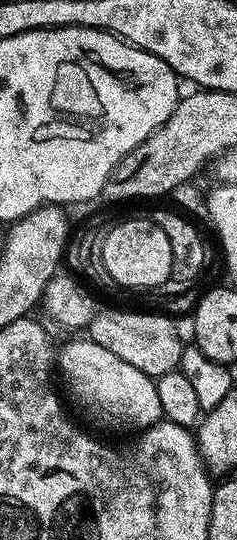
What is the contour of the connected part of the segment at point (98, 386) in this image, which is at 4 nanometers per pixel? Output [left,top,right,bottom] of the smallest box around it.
[56,337,163,433]

